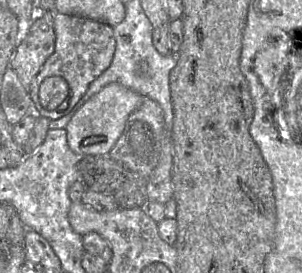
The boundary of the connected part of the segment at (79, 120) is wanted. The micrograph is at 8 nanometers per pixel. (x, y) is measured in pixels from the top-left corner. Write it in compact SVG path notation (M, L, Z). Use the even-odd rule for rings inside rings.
M111 83L102 88L76 111L66 125L66 139L70 150L86 156L108 156L122 134L129 115L142 101L140 94L119 83Z

